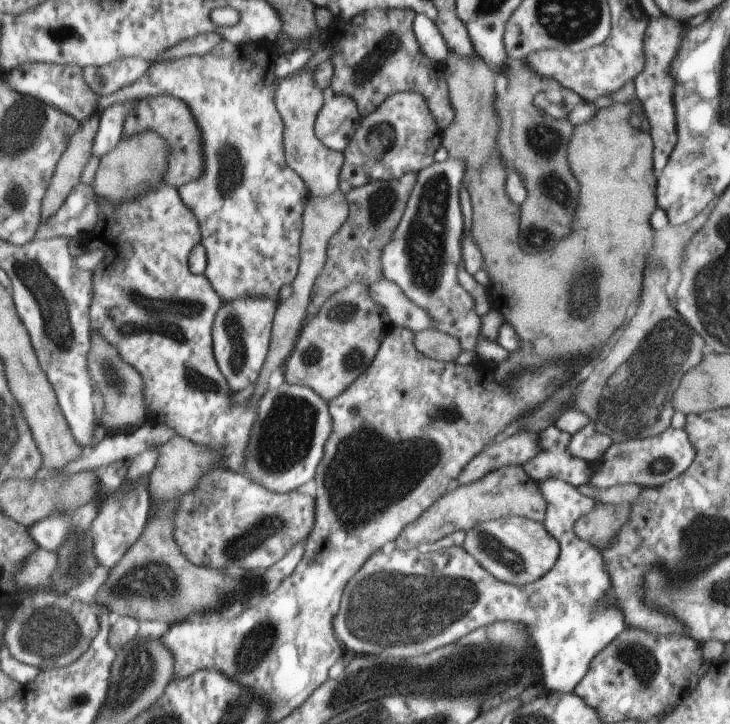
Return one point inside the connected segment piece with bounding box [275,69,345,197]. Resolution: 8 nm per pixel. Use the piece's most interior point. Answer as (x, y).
(300, 101)

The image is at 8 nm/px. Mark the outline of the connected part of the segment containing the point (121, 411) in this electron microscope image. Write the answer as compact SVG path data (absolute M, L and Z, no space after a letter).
M93 330L93 350L89 355L89 368L96 383L98 392L105 400L105 411L101 418L101 429L107 433L116 433L141 427L146 423L145 384L139 371L126 363L119 354L118 348L112 345L100 331Z

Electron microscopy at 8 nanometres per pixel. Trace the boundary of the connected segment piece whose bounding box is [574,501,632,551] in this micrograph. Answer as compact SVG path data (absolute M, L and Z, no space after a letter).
M626 501L617 505L597 504L592 513L576 522L575 534L598 547L600 551L606 549L629 522L631 506Z

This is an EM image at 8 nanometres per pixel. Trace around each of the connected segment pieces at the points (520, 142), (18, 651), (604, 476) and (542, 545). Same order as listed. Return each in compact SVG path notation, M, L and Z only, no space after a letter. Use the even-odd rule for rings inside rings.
M522 60L520 70L512 70L509 66L503 68L502 76L506 79L504 94L495 97L495 114L499 116L499 135L497 138L497 150L499 156L508 167L508 172L514 170L523 179L524 187L527 188L527 199L519 206L519 227L522 229L520 247L527 254L537 254L552 249L552 246L562 240L570 232L570 222L574 218L574 210L578 206L578 182L570 174L568 160L566 160L566 148L572 134L572 124L566 120L554 120L534 106L534 96L540 91L550 91L560 88L558 82L553 79L540 78L526 61Z
M53 592L34 593L22 602L14 614L10 630L5 635L6 646L14 652L15 658L42 670L68 667L91 650L101 632L100 618L101 606L97 602L90 604Z
M670 426L660 435L647 437L644 440L613 442L600 460L590 463L593 471L588 483L599 489L624 484L636 484L642 489L659 488L681 476L690 467L694 458L695 449L690 443L686 430L674 429Z
M506 516L474 526L466 531L462 546L491 576L508 585L528 585L539 581L559 559L559 542L542 523Z

